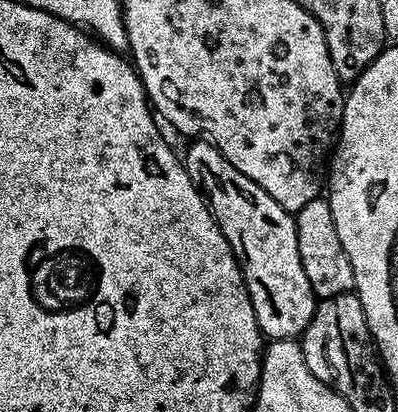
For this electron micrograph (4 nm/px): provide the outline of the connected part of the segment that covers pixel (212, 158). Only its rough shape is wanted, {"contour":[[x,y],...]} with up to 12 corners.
{"contour":[[209,140],[189,178],[229,242],[268,341],[294,340],[317,298],[297,226]]}

